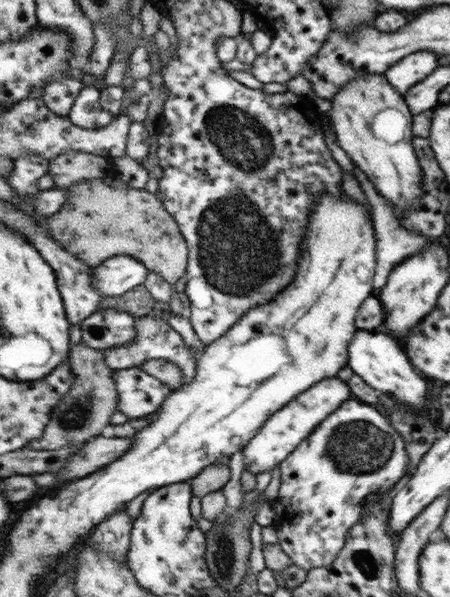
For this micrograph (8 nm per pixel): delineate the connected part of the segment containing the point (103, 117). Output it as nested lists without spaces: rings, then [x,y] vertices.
[[[85,87],[81,90],[67,117],[74,125],[82,129],[100,129],[113,122],[115,115],[102,109],[99,104],[101,90],[94,87]]]

